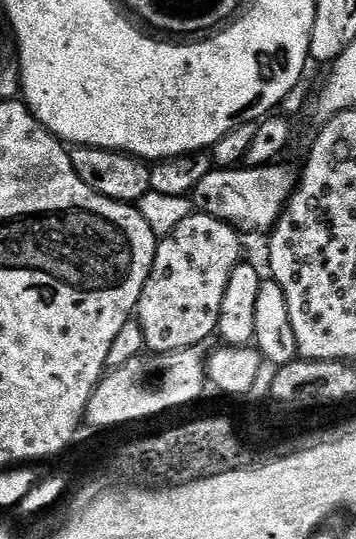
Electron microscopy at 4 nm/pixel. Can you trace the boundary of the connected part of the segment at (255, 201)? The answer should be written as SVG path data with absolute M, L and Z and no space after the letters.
M282 162L265 165L264 168L223 168L210 170L200 180L191 193L193 208L199 212L206 212L209 216L219 218L223 222L233 225L238 230L245 228L272 229L278 217L284 211L293 189L297 187L298 177Z

